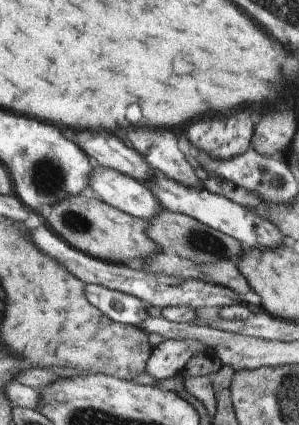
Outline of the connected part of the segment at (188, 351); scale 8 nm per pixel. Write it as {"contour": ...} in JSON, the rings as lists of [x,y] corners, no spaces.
{"contour":[[[164,339],[151,349],[150,358],[146,359],[145,372],[156,381],[172,378],[175,374],[183,374],[183,369],[198,352],[205,352],[207,348],[196,342],[186,339]]]}

